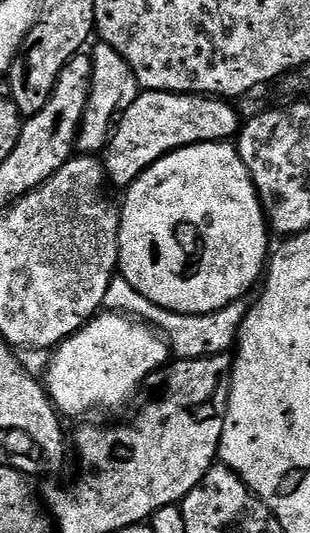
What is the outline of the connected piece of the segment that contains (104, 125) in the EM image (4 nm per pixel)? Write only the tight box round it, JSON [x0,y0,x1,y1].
[78,41,142,152]

